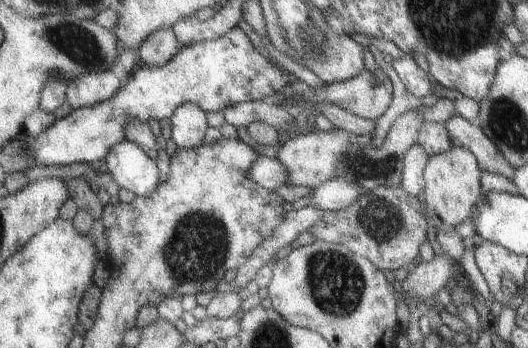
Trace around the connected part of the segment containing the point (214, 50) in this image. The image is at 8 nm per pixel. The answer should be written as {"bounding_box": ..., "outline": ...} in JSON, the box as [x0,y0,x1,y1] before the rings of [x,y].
{"bounding_box":[22,26,300,164],"outline":[[[235,26],[224,36],[217,39],[200,41],[189,44],[184,49],[179,49],[176,56],[161,67],[144,64],[128,79],[125,79],[123,88],[114,94],[111,99],[99,102],[98,105],[82,107],[64,117],[58,119],[47,131],[37,137],[28,136],[24,133],[22,137],[27,143],[27,150],[32,155],[35,164],[74,164],[74,162],[96,163],[104,160],[105,156],[112,150],[113,146],[127,140],[127,124],[132,120],[139,120],[147,123],[148,120],[164,120],[170,118],[179,108],[187,102],[195,102],[206,112],[222,112],[232,105],[238,105],[244,101],[259,101],[269,99],[274,93],[282,91],[286,86],[295,83],[300,84],[296,76],[274,64],[265,54],[262,54],[248,34]]]}

